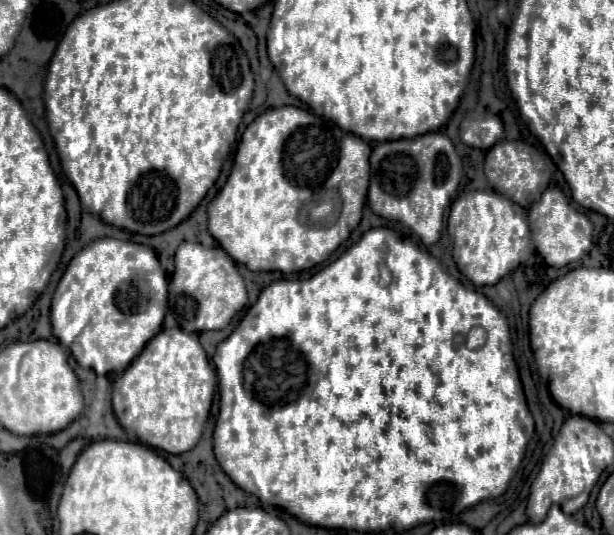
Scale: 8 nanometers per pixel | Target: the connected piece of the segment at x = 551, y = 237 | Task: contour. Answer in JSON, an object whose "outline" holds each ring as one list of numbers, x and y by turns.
{"outline":[[548,188,542,194,542,198,530,206,528,223,526,217,524,224,528,226,528,234,530,231,528,238,531,239,528,240,528,244,532,244,531,240,534,240,538,254,552,268,564,268,564,266,580,260,592,248,592,230,594,230,592,222,588,220,586,214,582,214,570,206,568,198,564,196,564,192,560,188]]}

